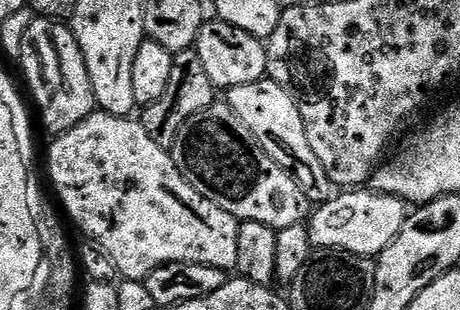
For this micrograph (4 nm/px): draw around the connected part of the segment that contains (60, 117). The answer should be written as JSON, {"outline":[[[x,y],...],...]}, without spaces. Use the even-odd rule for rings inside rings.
{"outline":[[[36,17],[26,27],[26,35],[22,39],[18,64],[24,68],[24,77],[28,80],[28,89],[40,108],[40,117],[52,135],[59,135],[70,131],[82,119],[86,119],[96,109],[94,91],[90,87],[90,75],[86,71],[86,63],[78,43],[74,39],[71,28],[63,21],[47,21],[44,17]]]}

